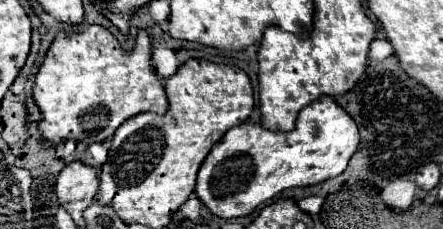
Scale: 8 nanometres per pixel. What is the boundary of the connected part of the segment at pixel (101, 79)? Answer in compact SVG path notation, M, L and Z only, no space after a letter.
M97 24L85 26L83 30L73 30L71 34L59 32L35 76L35 88L33 98L37 106L41 108L41 136L49 142L61 142L67 138L73 138L77 142L93 144L99 140L105 140L115 134L115 130L131 116L141 112L157 112L165 114L169 100L163 86L163 78L157 76L157 70L151 64L151 38L145 30L137 32L135 46L131 50L125 50L121 42L115 40L115 36Z

